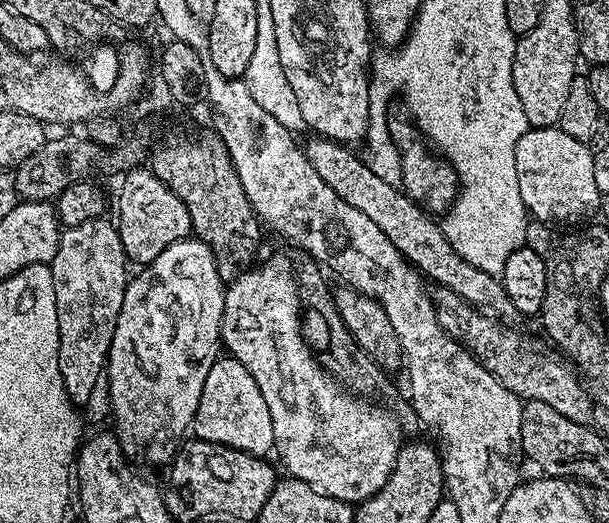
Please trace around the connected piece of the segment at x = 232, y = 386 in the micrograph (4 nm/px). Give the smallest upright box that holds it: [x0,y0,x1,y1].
[190,356,274,456]

